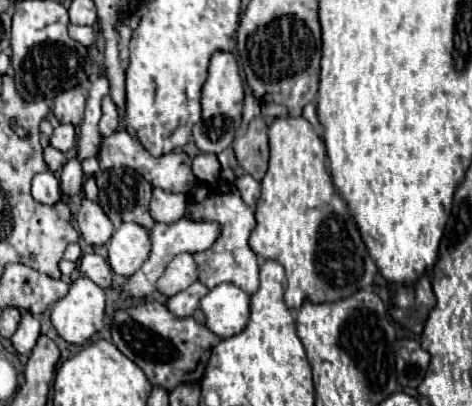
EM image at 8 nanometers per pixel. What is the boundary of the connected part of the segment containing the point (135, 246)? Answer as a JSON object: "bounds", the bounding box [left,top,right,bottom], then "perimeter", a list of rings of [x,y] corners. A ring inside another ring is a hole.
{"bounds":[109,223,149,275],"perimeter":[[[123,223],[109,241],[109,263],[117,275],[133,275],[149,257],[149,231],[139,223]]]}

